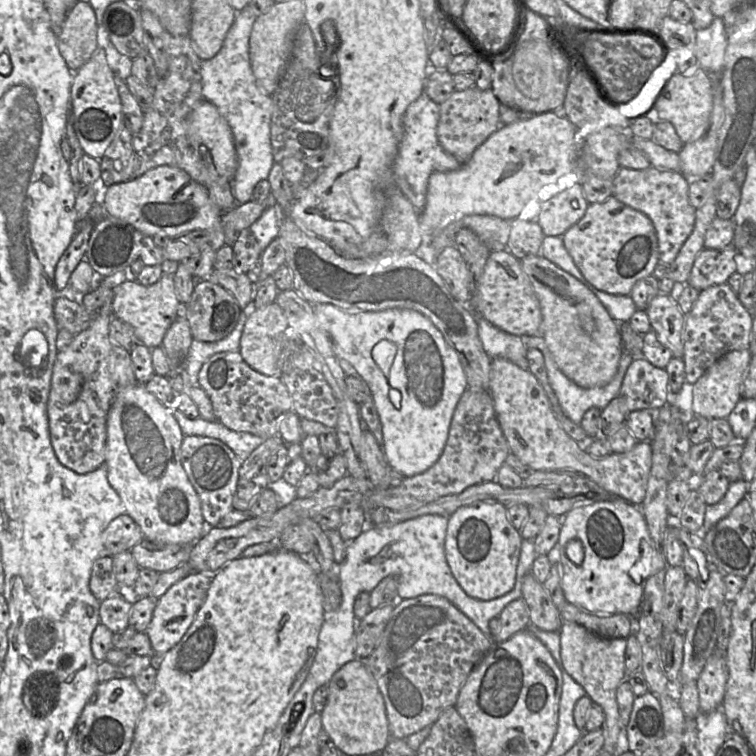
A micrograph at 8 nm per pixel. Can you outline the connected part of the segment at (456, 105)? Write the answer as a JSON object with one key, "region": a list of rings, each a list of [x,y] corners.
{"region":[[[477,87],[454,91],[439,105],[437,138],[442,148],[459,162],[466,164],[493,134],[501,128],[501,103],[492,89],[480,90]]]}

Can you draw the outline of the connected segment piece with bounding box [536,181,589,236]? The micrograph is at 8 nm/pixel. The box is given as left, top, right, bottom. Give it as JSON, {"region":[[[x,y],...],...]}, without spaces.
{"region":[[[579,181],[542,202],[536,216],[544,234],[562,236],[582,217],[588,203]]]}

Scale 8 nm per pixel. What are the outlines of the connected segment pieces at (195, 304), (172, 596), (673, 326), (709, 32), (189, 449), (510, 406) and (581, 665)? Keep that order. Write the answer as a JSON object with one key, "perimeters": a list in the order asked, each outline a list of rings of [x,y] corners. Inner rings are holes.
{"perimeters":[[[[198,281],[183,315],[189,321],[196,341],[213,343],[226,338],[237,326],[243,309],[235,297],[218,283]]],[[[191,572],[171,585],[163,595],[156,599],[149,623],[144,631],[152,646],[154,663],[172,649],[185,635],[205,600],[210,583],[211,575]]],[[[656,294],[648,303],[645,312],[651,329],[660,342],[670,349],[673,357],[683,358],[683,326],[685,315],[681,312],[676,295]]],[[[715,18],[710,27],[698,29],[694,51],[698,64],[710,74],[721,76],[728,45],[725,21]]],[[[184,436],[180,457],[183,468],[201,501],[202,515],[208,527],[218,527],[221,519],[232,511],[241,460],[221,440],[205,436]]],[[[494,358],[490,362],[491,394],[497,421],[508,443],[509,451],[517,456],[529,471],[555,471],[569,469],[586,476],[602,489],[635,506],[640,506],[646,494],[648,478],[652,466],[652,449],[649,441],[637,441],[626,453],[610,453],[603,458],[594,458],[585,449],[585,444],[578,443],[567,435],[556,419],[545,391],[537,378],[509,360]]],[[[563,621],[560,629],[561,660],[567,673],[586,691],[589,698],[599,704],[605,715],[602,726],[604,732],[603,750],[616,754],[618,751],[626,751],[626,729],[623,729],[616,691],[620,683],[626,679],[625,652],[627,639],[608,639],[597,636],[585,627]]]]}

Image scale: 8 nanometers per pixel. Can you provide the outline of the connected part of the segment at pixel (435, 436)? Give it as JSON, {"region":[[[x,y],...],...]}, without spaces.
{"region":[[[314,304],[321,328],[329,335],[336,356],[350,363],[368,384],[382,425],[382,449],[390,467],[404,477],[423,473],[440,458],[457,403],[468,387],[456,351],[422,313],[403,308],[347,312],[332,304]]]}

